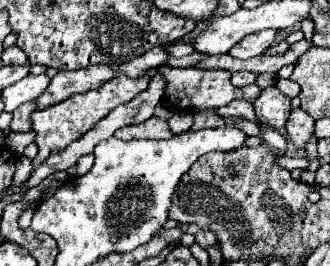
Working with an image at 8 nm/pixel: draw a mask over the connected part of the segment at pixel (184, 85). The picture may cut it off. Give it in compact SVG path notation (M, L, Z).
M161 66L159 72L167 80L165 88L165 102L175 106L177 110L215 110L221 106L227 106L231 100L247 100L255 102L261 94L261 88L257 84L235 88L231 84L231 72L227 70L199 70L199 68L169 68Z

